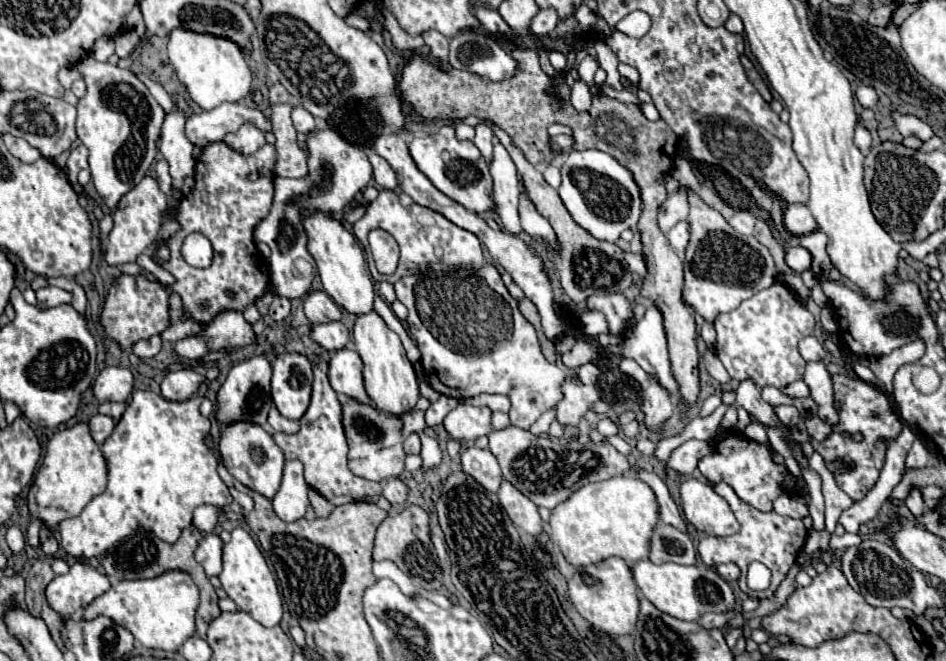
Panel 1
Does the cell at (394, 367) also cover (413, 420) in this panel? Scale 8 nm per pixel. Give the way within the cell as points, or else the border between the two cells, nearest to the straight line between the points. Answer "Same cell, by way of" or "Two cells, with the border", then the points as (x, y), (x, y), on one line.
Two cells, with the border (374, 406), (384, 414), (402, 416), (407, 411), (414, 409), (420, 396)

